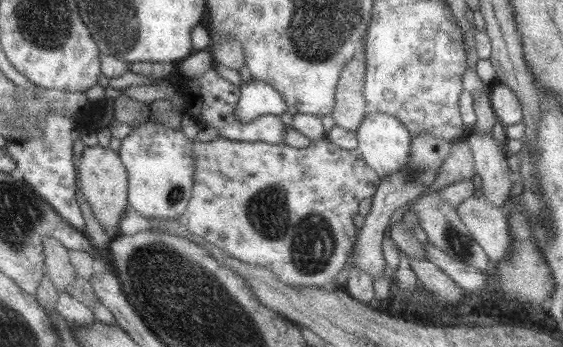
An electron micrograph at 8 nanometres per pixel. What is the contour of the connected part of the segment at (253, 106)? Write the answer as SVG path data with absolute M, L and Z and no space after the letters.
M251 78L241 83L233 114L237 120L249 121L265 114L279 116L287 111L286 106L281 95L269 83Z

